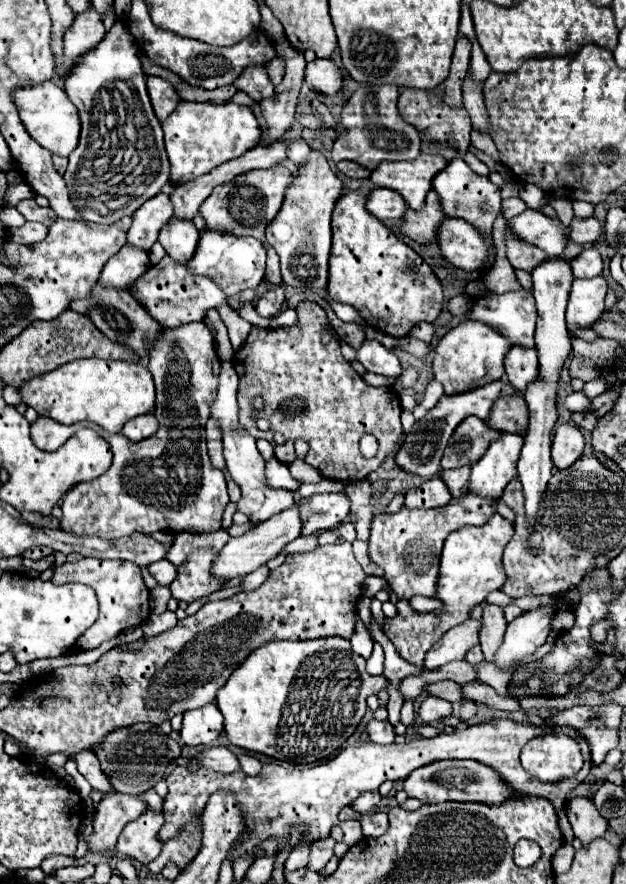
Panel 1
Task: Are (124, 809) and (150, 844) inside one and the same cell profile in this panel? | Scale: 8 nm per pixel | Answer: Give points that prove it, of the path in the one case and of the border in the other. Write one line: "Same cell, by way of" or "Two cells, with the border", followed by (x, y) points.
Two cells, with the border (118, 856), (116, 845), (118, 844), (121, 832), (127, 824), (134, 822), (139, 816), (142, 816), (148, 807)

